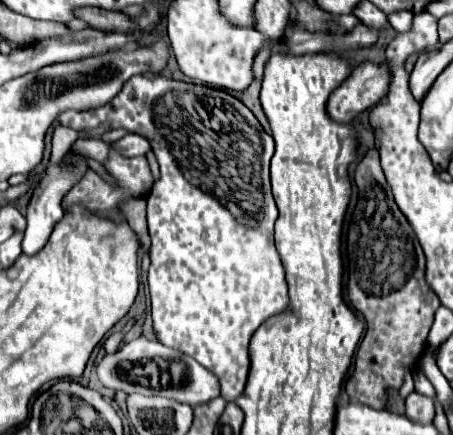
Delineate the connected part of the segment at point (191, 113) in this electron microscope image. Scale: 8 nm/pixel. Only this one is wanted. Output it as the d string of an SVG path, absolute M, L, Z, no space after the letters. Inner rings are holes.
M133 76L109 104L83 112L65 110L59 114L59 124L73 130L99 128L107 124L111 130L123 128L131 134L139 134L151 140L161 168L161 178L155 182L155 188L147 198L147 220L151 234L149 290L153 330L161 344L195 358L199 364L211 370L221 382L221 396L227 402L233 402L243 392L247 382L247 352L253 332L269 316L287 310L289 304L283 264L273 242L273 222L277 220L277 206L273 202L269 184L273 138L263 132L251 110L229 92L163 76ZM233 206L239 208L239 216L259 216L263 220L247 224L247 220L237 218Z

